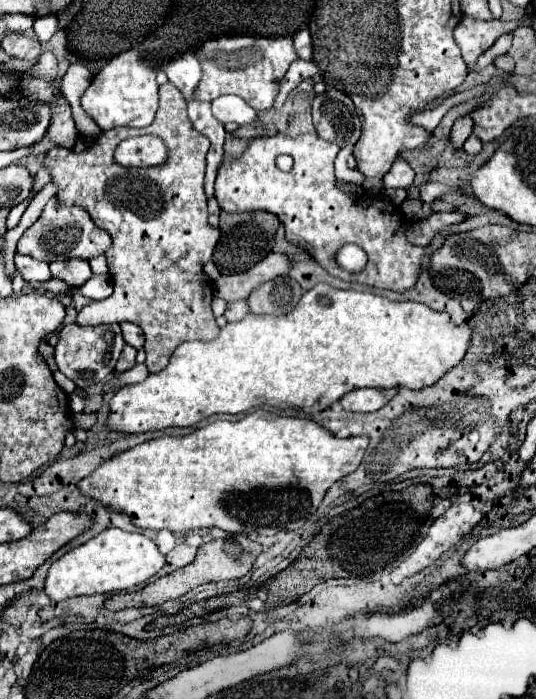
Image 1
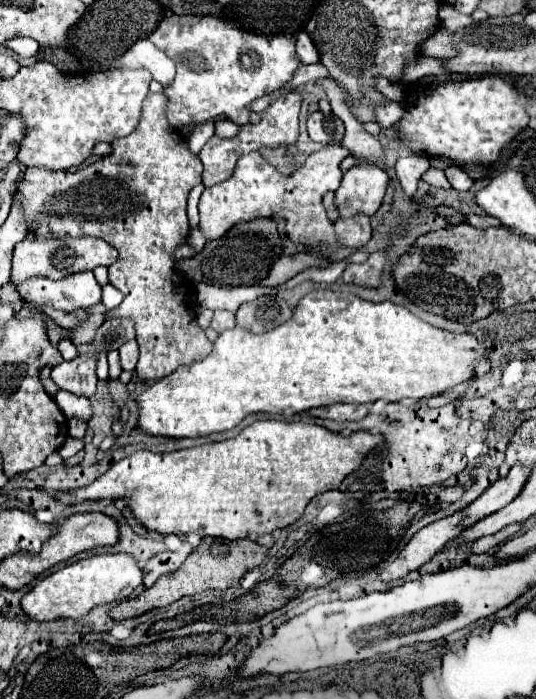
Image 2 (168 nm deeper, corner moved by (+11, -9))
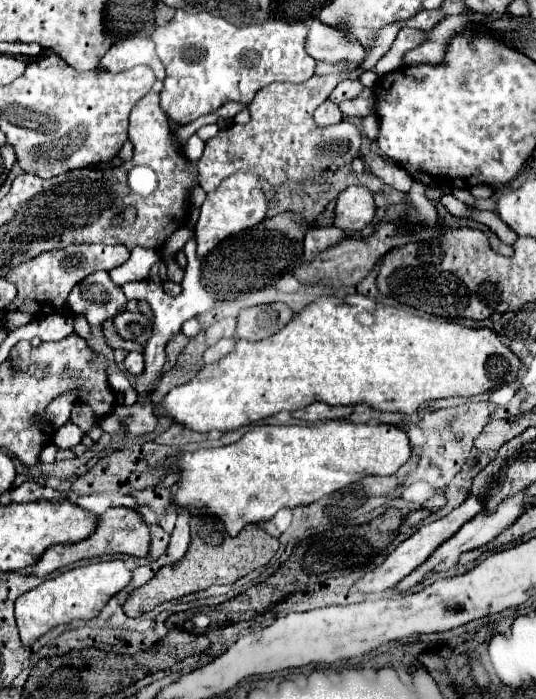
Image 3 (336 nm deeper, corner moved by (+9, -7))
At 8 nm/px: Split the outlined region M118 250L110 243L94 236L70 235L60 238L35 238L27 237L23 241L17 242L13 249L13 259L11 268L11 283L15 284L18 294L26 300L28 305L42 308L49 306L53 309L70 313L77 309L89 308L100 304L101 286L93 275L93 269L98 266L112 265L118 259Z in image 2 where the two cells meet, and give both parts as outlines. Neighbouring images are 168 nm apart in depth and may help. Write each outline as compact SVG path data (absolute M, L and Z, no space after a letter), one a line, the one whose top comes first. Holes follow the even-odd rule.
M70 235L60 238L27 237L17 242L13 249L11 283L20 284L31 277L46 276L59 280L83 271L93 271L95 267L112 265L118 259L118 250L110 243L94 236Z
M93 271L79 272L59 280L36 276L15 284L15 287L28 305L36 308L49 306L70 313L100 304L101 286L94 276Z

